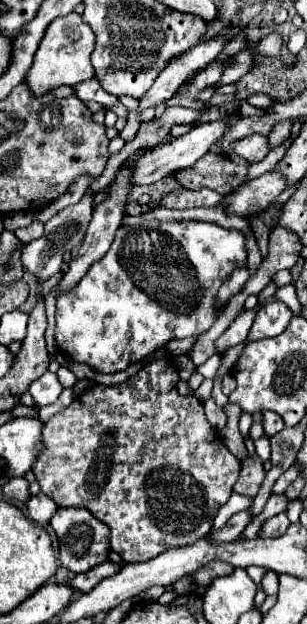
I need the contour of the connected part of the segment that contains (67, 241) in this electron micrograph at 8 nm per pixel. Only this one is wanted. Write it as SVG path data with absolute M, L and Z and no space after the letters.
M85 195L77 205L71 205L63 211L59 211L51 221L45 223L45 231L39 239L31 241L29 245L25 245L23 249L23 255L21 255L21 261L23 261L23 267L33 273L39 281L47 281L51 275L55 275L59 269L61 269L61 263L63 263L63 253L65 251L71 251L73 247L77 247L83 237L85 237L85 231L87 231L87 225L89 225L89 219L91 219L91 203L89 203L89 195Z

